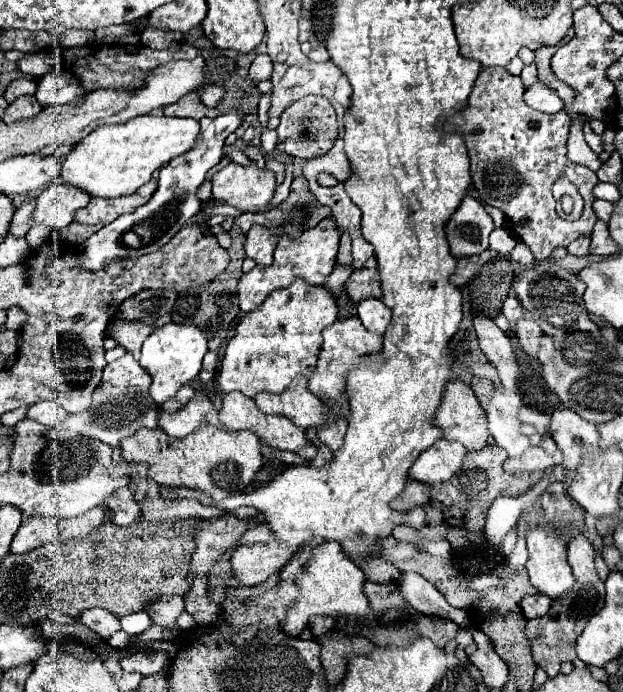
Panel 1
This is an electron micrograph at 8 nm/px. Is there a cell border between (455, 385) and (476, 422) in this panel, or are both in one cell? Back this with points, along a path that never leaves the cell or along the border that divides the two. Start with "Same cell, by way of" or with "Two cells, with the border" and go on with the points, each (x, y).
Same cell, by way of (461, 406)

